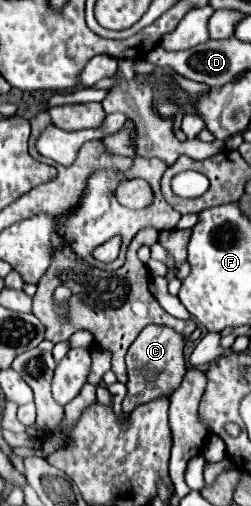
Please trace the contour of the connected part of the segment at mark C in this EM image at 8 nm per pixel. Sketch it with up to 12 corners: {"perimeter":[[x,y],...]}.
{"perimeter":[[143,328],[127,352],[131,413],[170,396],[186,373],[183,338]]}

